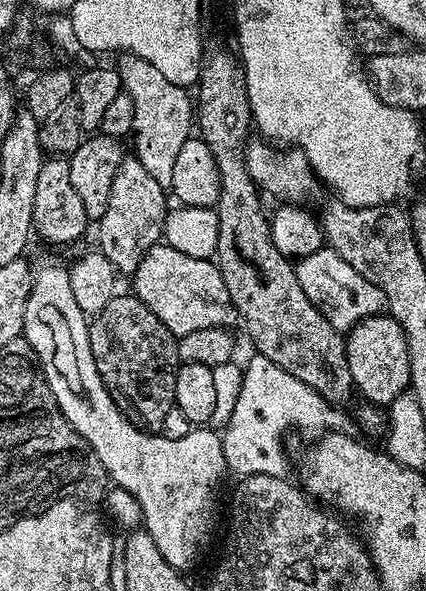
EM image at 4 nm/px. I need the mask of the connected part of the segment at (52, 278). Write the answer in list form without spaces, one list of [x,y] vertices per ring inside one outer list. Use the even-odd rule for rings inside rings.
[[[50,264],[33,273],[34,285],[28,302],[24,306],[24,326],[22,336],[32,346],[37,367],[52,390],[64,418],[86,439],[88,446],[100,458],[107,477],[117,487],[132,494],[139,503],[144,519],[144,530],[156,542],[156,550],[164,554],[164,562],[177,568],[179,572],[189,573],[189,568],[202,556],[214,527],[218,524],[218,491],[222,479],[228,476],[224,446],[221,435],[210,426],[191,427],[184,438],[168,438],[150,430],[137,428],[116,406],[112,394],[96,370],[90,345],[90,325],[88,316],[76,304],[69,282],[69,271],[58,264]]]

